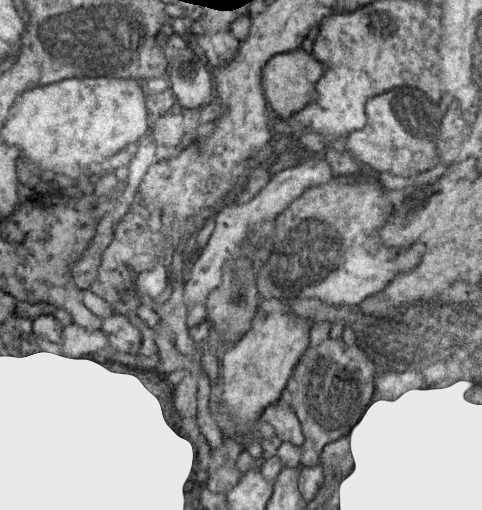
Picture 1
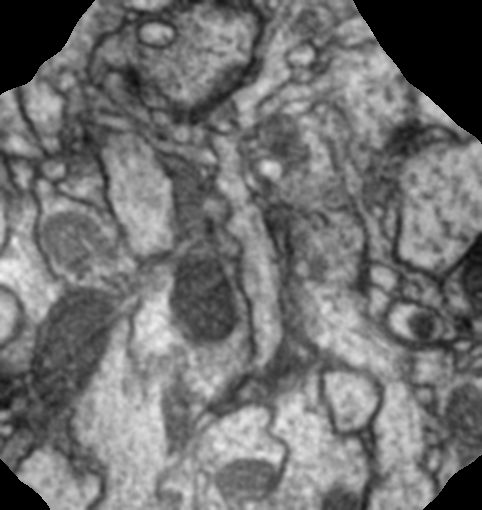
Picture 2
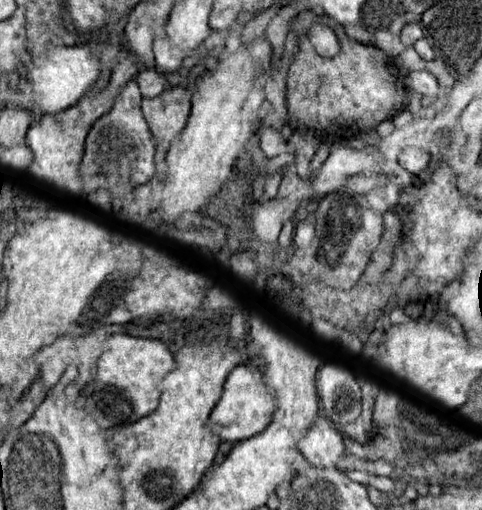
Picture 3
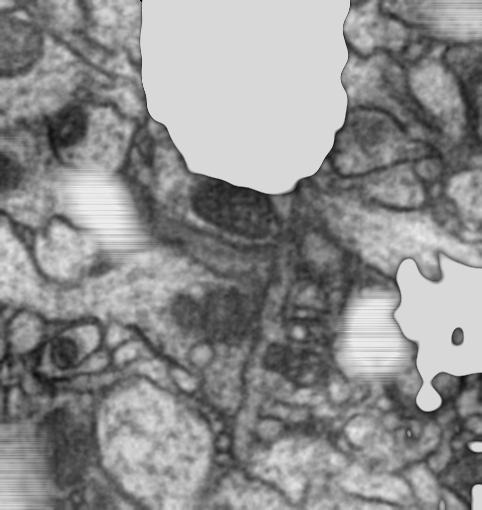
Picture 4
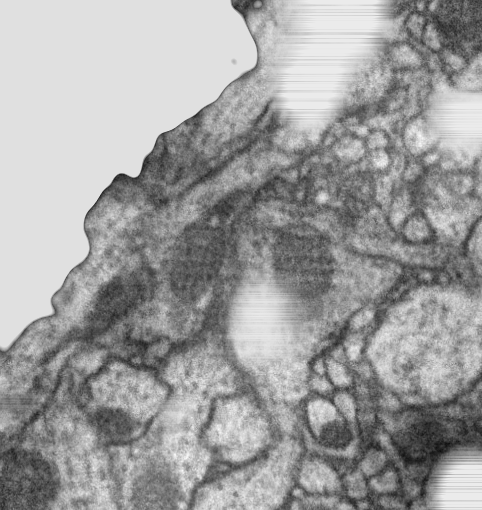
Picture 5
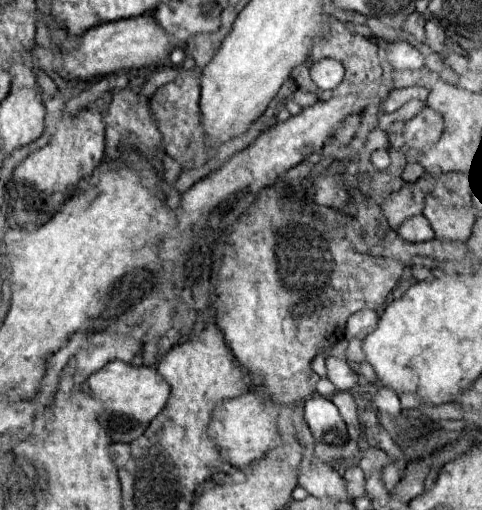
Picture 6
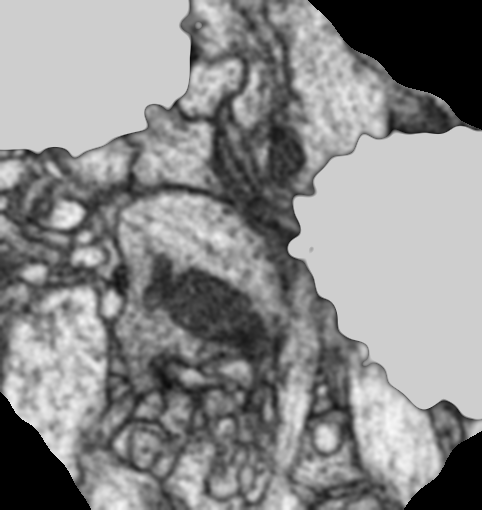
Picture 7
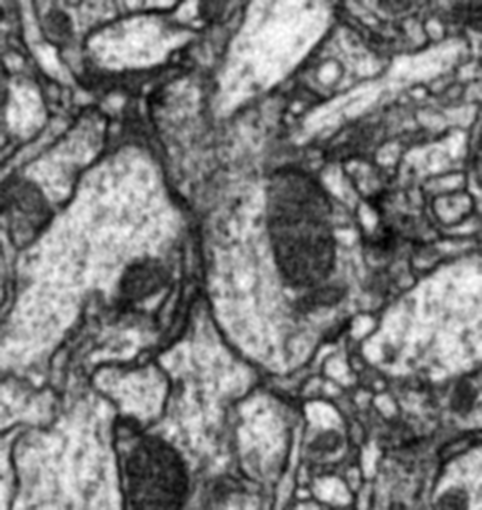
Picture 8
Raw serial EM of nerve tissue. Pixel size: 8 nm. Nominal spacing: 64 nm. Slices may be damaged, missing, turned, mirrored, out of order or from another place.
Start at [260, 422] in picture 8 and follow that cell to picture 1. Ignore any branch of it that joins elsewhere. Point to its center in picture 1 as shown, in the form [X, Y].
[289, 83]

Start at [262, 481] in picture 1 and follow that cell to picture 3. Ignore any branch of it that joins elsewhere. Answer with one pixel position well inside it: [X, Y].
[187, 26]

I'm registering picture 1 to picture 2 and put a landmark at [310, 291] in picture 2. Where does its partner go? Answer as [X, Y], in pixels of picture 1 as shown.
[227, 178]

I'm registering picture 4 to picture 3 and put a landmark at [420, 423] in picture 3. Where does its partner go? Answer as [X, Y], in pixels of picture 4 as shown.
[54, 428]

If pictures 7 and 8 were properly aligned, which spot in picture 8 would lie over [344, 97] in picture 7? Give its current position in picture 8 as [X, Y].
[53, 276]

